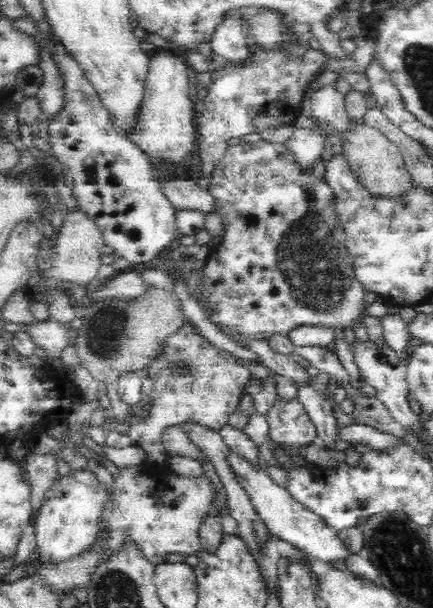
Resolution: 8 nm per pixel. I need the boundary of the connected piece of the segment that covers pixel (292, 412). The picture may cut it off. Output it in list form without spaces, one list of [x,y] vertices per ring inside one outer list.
[[[298,396],[290,401],[278,397],[266,418],[269,437],[273,441],[288,443],[298,449],[312,444],[317,439],[316,426]]]

